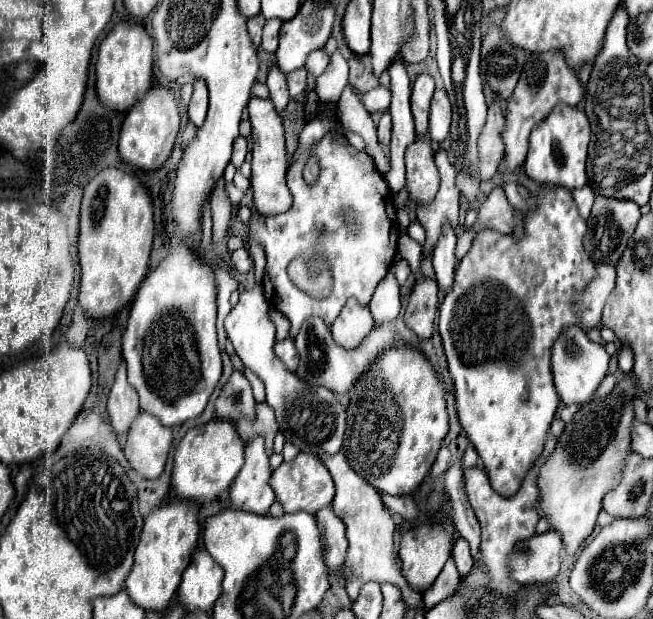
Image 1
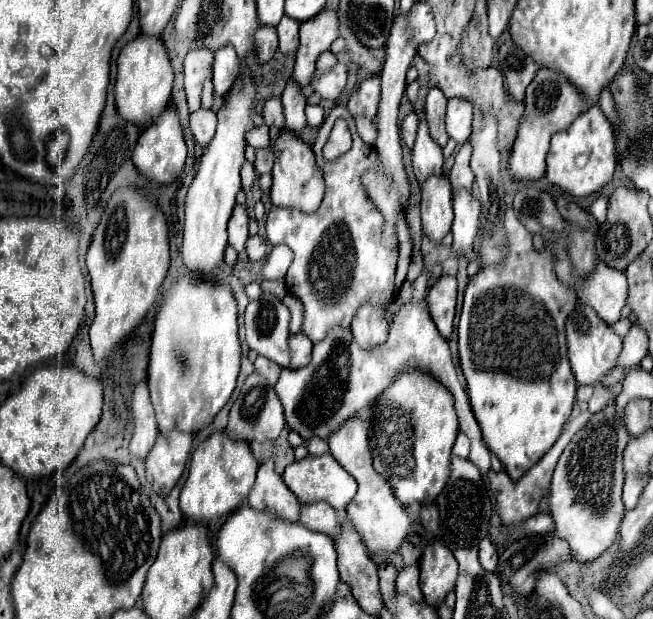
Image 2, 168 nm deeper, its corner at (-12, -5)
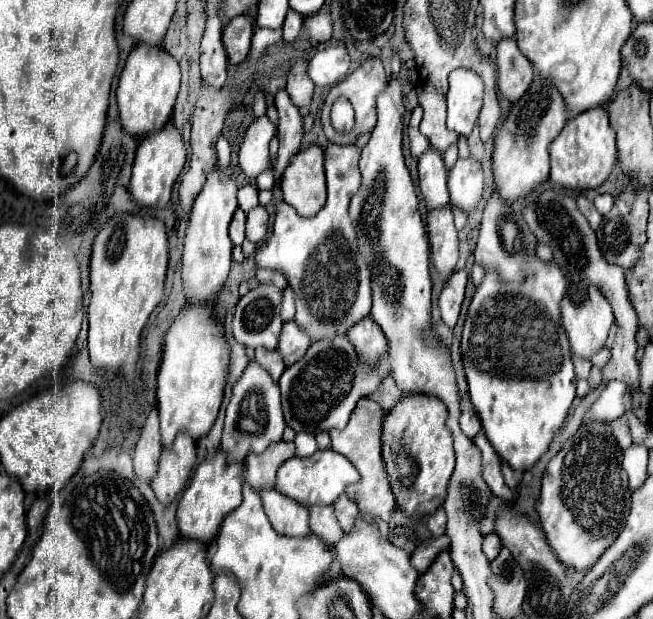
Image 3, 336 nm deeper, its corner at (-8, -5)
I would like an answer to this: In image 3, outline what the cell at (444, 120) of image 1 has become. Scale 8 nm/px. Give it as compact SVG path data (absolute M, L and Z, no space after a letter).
M464 68L450 72L450 90L446 94L448 130L454 130L460 136L468 136L472 132L482 106L482 94L484 88L478 74Z

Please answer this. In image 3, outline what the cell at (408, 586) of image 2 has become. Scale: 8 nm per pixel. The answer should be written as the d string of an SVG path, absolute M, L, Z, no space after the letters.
M440 536L440 538L430 538L426 542L422 542L414 552L412 552L412 568L418 574L424 574L426 568L432 564L432 560L436 558L436 554L440 550L448 548L448 536Z

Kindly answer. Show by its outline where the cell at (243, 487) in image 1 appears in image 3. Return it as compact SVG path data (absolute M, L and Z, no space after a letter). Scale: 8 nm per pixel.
M266 488L258 492L262 498L262 506L270 524L278 534L284 536L304 536L310 532L308 528L308 508L298 504L292 498L286 498L282 492L274 488Z

